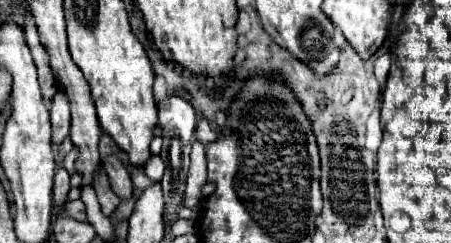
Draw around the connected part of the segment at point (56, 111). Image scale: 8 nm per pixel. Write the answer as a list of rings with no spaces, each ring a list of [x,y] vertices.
[[[58,92],[52,98],[50,106],[50,122],[52,122],[52,144],[60,146],[64,138],[70,134],[70,102],[64,92]]]

